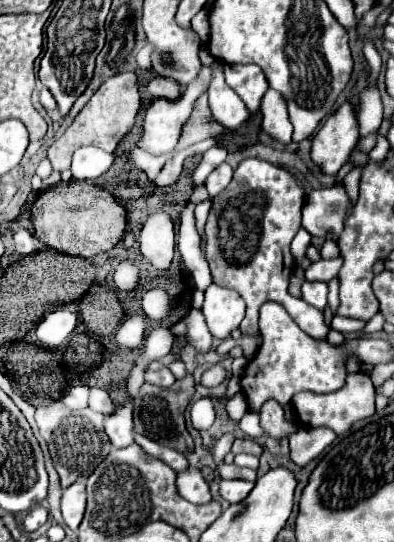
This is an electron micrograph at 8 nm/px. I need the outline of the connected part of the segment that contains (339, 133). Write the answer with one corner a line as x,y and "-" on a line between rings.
342,103
312,139
310,157
324,175
336,175
358,143
358,121
350,103

